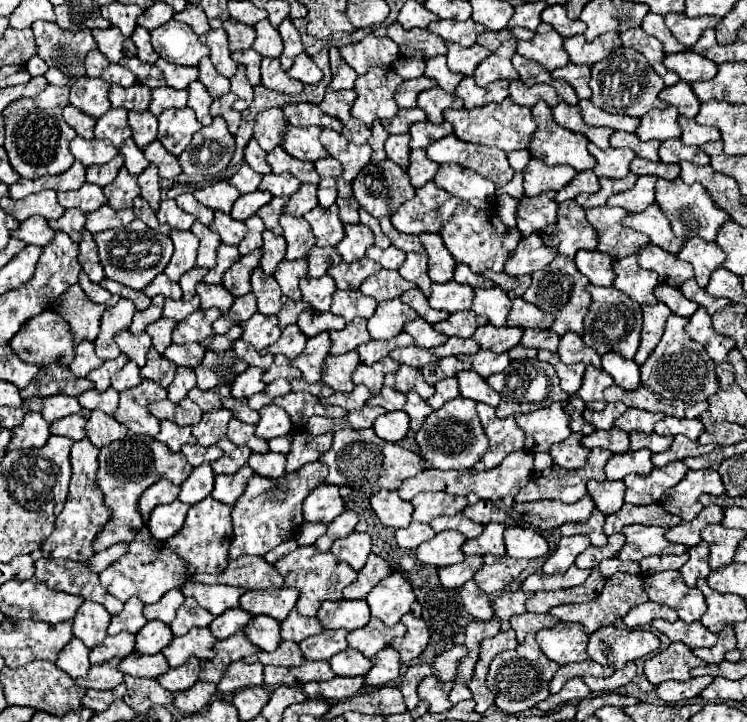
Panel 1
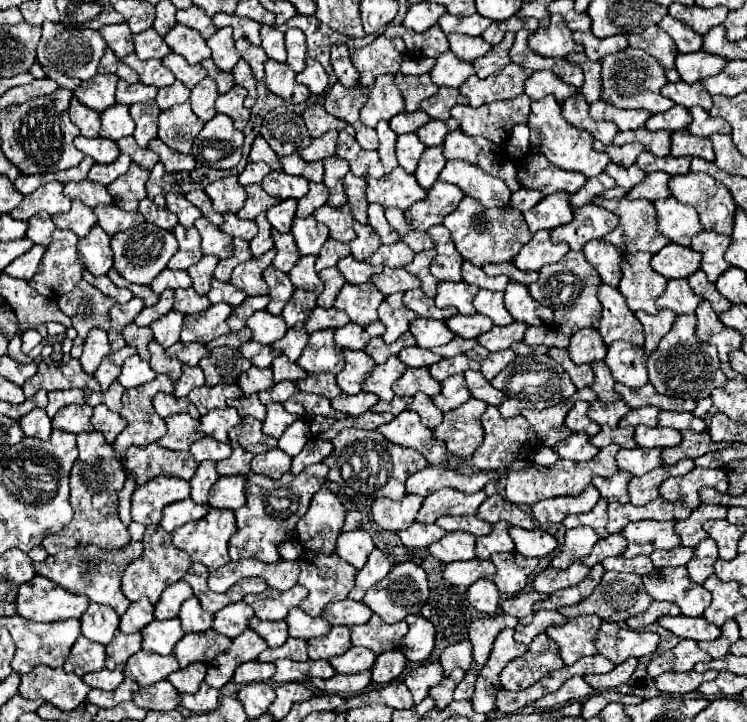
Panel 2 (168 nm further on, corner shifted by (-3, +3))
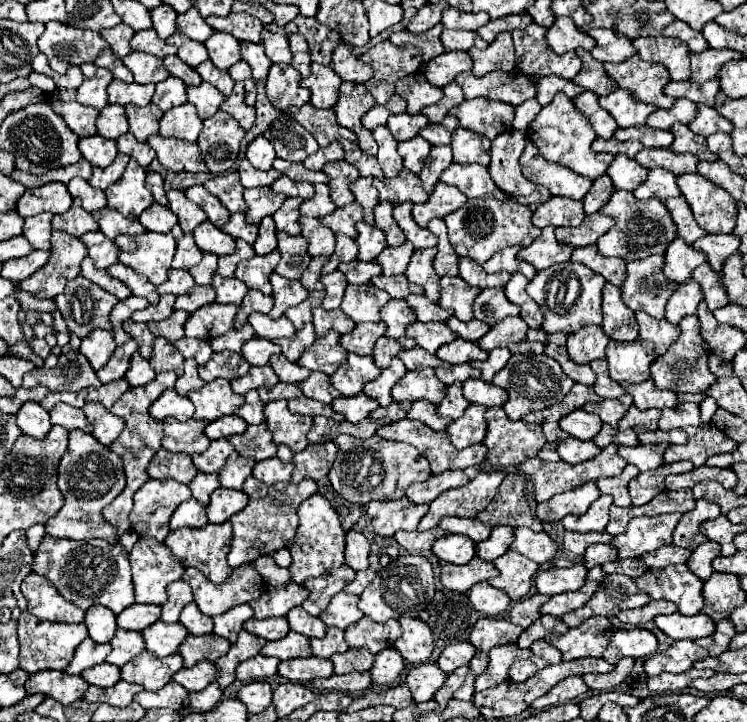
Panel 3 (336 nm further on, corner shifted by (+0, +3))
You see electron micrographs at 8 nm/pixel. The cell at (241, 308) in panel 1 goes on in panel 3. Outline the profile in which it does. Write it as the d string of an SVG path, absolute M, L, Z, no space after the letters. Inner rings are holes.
M249 290L249 292L245 294L245 298L243 298L237 314L235 314L235 328L237 328L237 330L243 328L243 324L247 322L247 318L249 318L251 312L269 314L271 306L273 306L273 298L271 298L271 296L265 296L265 294L259 292L259 290Z

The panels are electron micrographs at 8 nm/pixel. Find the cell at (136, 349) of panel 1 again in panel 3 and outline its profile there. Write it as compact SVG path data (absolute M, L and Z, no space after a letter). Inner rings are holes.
M129 318L129 320L123 324L123 328L125 328L125 332L131 334L131 338L139 344L139 354L141 354L143 358L149 358L155 336L149 332L147 324L137 324L137 322L133 322L133 320Z

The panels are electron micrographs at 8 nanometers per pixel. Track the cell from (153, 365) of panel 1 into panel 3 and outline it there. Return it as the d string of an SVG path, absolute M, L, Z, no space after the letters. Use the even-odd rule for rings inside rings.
M155 338L153 356L151 356L149 364L157 374L173 370L177 376L183 376L183 356L179 352L175 352L175 348L163 338Z

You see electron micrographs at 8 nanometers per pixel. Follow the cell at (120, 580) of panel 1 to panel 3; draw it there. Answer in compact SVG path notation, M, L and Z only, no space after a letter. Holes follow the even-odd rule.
M139 538L129 552L133 570L135 602L163 604L167 600L165 588L181 580L185 568L173 556L173 552L155 538Z

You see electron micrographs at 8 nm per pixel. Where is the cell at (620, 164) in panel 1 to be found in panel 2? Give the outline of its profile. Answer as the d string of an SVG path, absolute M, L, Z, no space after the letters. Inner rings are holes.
M598 140L594 142L594 148L606 152L606 154L610 156L610 160L612 160L614 164L620 164L620 166L632 166L632 164L636 162L636 156L646 150L646 148L644 148L642 144L638 144L638 142L634 142L634 144L624 144L624 146L614 146L614 144L606 146L606 144L598 142Z

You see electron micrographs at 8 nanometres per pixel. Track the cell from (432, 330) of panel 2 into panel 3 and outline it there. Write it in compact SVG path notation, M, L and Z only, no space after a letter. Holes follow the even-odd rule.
M417 320L407 326L407 336L415 338L417 344L423 350L427 350L429 354L435 354L439 346L455 340L455 334L447 328L447 324L439 324L439 322L423 324L423 322L417 322Z

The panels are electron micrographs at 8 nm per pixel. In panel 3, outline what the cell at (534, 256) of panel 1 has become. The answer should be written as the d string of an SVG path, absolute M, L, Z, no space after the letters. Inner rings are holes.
M547 226L547 228L543 228L541 236L533 240L531 246L519 250L517 258L533 264L537 270L545 270L551 264L567 262L571 258L571 252L573 252L573 246L571 244L559 244L555 240L553 228Z

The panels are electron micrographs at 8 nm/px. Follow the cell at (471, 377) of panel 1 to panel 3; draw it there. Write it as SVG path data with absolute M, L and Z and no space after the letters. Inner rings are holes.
M473 378L463 382L463 396L471 404L481 404L481 406L487 406L487 408L503 406L505 400L507 400L507 392L501 390L499 386L483 382L483 380L473 380Z

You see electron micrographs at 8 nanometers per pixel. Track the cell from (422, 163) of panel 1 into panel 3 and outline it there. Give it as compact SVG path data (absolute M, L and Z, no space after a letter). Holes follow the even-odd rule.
M433 146L433 148L431 148L431 152L429 152L427 160L425 160L425 166L423 166L421 174L419 174L421 184L423 184L423 190L425 190L427 194L433 192L433 188L435 188L441 172L443 172L451 162L453 162L453 158L451 158L451 148L449 148L449 146Z

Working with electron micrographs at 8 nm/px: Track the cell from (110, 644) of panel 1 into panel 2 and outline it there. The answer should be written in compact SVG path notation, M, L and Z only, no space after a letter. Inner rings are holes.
M116 632L114 640L106 646L106 668L116 668L118 664L124 664L132 654L136 654L138 650L142 650L142 638L140 632L136 634L124 634L124 632Z

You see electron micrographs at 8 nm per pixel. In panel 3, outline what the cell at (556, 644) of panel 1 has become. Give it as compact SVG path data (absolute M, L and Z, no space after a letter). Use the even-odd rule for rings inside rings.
M591 616L579 628L569 628L565 634L547 634L545 642L563 652L563 660L593 656L599 658L613 634L613 624L605 616Z

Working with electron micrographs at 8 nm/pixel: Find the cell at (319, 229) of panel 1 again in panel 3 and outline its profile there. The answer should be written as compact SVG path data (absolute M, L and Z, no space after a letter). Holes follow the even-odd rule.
M357 202L349 204L349 206L343 206L343 208L335 208L335 212L327 214L327 216L321 216L319 220L331 228L333 232L341 232L349 238L355 238L357 236L357 230L355 230L355 224L361 220L361 208Z

